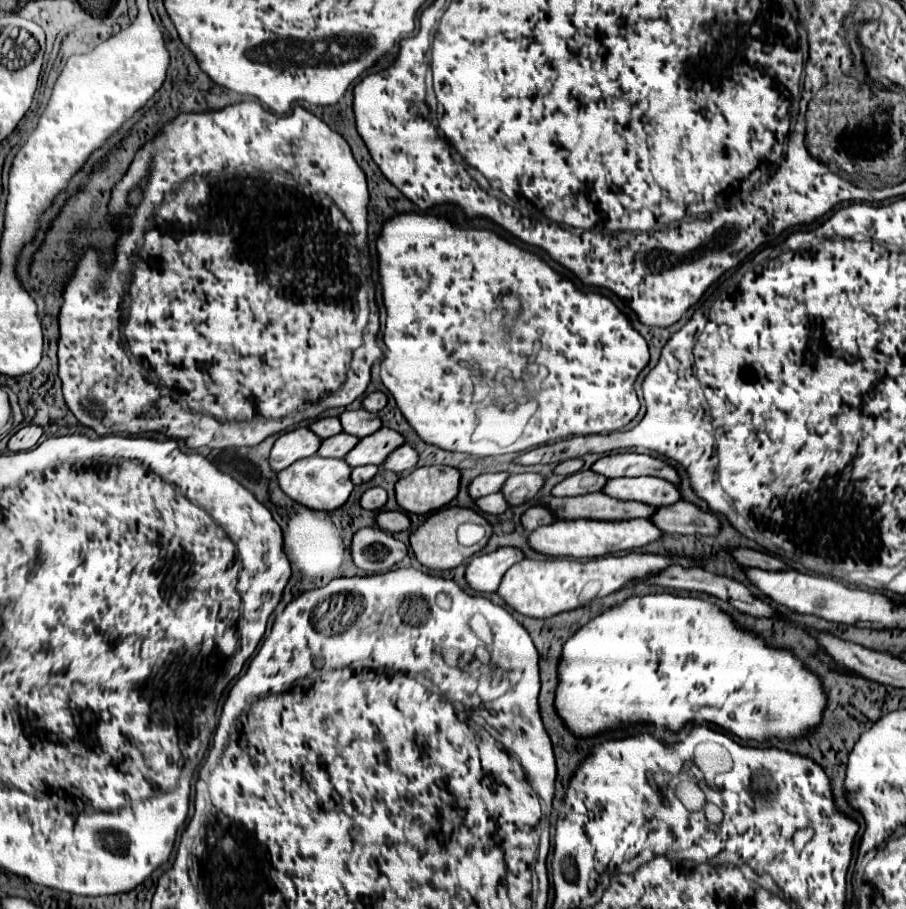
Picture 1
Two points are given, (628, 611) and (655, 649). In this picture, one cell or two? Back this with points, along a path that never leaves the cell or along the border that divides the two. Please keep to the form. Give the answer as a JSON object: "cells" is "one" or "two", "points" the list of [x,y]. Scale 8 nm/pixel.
{"cells":"one","points":[[658,637]]}

